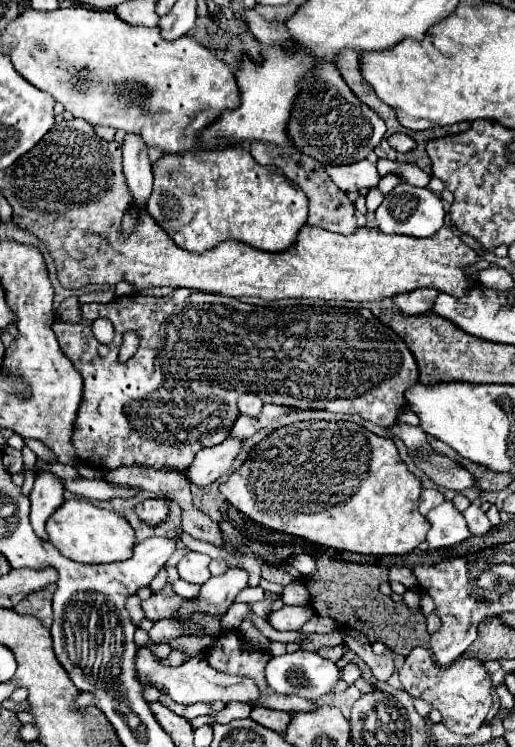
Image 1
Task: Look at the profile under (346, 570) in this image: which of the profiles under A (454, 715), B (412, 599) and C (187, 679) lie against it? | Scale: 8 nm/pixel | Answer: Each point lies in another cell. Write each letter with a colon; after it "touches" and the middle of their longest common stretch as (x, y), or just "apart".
A: touches (417, 646)
B: touches (408, 606)
C: apart

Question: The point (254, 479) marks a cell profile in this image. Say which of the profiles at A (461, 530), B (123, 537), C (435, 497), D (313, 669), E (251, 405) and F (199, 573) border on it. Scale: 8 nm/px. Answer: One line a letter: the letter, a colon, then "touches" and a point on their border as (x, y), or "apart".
A: touches (429, 528)
B: apart
C: touches (417, 504)
D: apart
E: apart
F: apart

